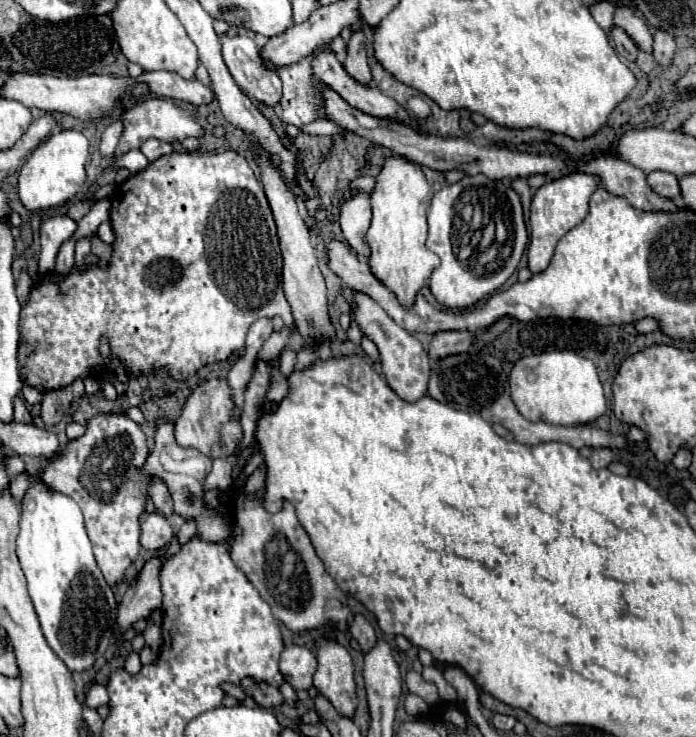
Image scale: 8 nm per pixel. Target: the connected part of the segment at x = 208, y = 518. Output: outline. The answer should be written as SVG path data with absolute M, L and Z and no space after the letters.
M156 418L156 446L150 452L144 470L156 478L160 478L174 500L174 512L182 516L184 520L194 520L198 528L198 538L204 538L204 542L212 544L224 544L228 546L232 540L232 528L230 522L214 508L210 508L204 500L204 478L212 470L212 458L198 452L196 448L184 448L178 446L174 438L174 424L166 418Z

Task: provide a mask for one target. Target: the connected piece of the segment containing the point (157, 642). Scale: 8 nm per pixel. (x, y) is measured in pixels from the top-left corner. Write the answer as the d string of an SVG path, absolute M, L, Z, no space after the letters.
M148 624L148 628L146 628L142 634L144 634L146 644L152 648L152 652L158 654L158 652L160 652L160 646L162 646L162 634L160 634L160 628L154 626L154 624Z

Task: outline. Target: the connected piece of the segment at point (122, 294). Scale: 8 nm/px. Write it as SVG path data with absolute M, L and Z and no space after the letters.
M174 152L174 154L162 156L154 160L148 168L140 170L136 176L130 176L126 182L118 184L110 202L112 202L110 220L112 220L112 230L116 234L116 242L114 242L112 262L108 264L108 268L102 270L92 266L86 270L86 274L80 274L74 268L70 276L62 280L58 280L58 276L44 276L44 280L32 288L30 302L22 308L22 314L20 314L22 342L18 346L18 362L20 362L20 376L26 384L30 384L32 388L40 392L48 392L48 390L64 388L72 384L76 378L84 378L86 374L96 374L96 370L104 364L104 358L98 354L100 336L106 336L110 340L110 346L116 352L116 356L122 360L122 364L126 364L134 372L148 372L152 366L154 368L166 366L172 376L188 378L198 368L210 362L226 360L230 354L242 350L246 332L250 324L256 322L258 318L280 316L286 326L290 328L294 326L290 304L284 298L284 290L282 290L282 256L280 256L280 244L276 236L276 224L270 212L270 206L266 202L264 188L254 176L244 156L240 156L238 152L222 152L212 156L210 154L206 156L200 152Z

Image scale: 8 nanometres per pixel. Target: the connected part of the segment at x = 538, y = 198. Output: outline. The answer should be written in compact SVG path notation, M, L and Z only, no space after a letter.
M576 172L576 174L562 176L558 180L550 180L536 190L532 198L532 206L530 206L532 232L530 232L530 246L528 246L528 268L532 274L542 272L548 266L558 240L586 218L588 200L596 188L598 188L596 176Z

